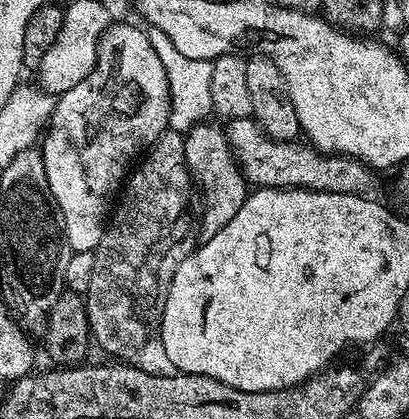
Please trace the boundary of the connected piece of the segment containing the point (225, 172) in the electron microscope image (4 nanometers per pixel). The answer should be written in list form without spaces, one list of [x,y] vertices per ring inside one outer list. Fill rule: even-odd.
[[[206,120],[192,126],[185,134],[185,162],[189,166],[189,172],[194,183],[201,186],[217,186],[217,206],[209,210],[209,215],[201,222],[202,235],[205,238],[215,236],[221,226],[226,226],[231,220],[235,220],[235,212],[243,208],[245,199],[249,197],[251,190],[245,181],[233,151],[229,148],[229,141],[224,129],[213,120]]]

